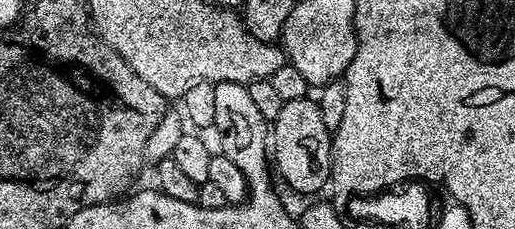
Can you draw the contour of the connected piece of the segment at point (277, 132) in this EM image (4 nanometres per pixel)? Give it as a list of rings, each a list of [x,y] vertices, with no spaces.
[[[311,97],[285,102],[282,112],[270,126],[270,146],[274,151],[274,166],[284,182],[300,194],[316,194],[329,185],[332,177],[333,131],[322,124],[319,101]]]

